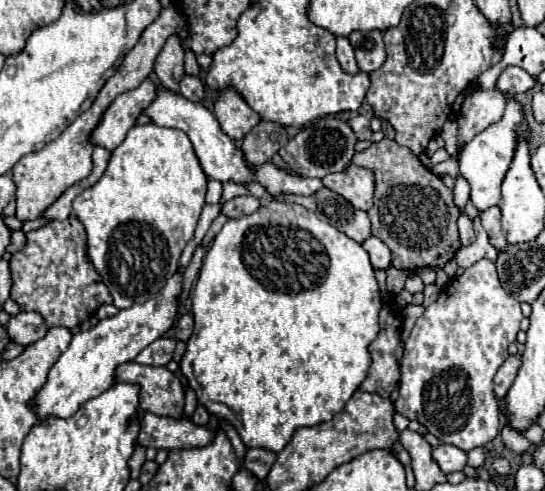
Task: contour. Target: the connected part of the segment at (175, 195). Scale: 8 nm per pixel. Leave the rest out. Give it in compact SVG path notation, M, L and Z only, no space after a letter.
M144 124L144 126L134 126L128 130L128 136L126 140L112 150L110 154L110 162L108 162L108 168L106 172L102 174L102 178L90 186L88 190L80 192L76 198L74 198L74 212L76 212L76 218L84 224L86 228L86 234L88 234L88 256L92 260L92 264L98 268L104 284L108 286L112 298L114 298L114 306L116 308L130 308L132 304L136 302L144 302L148 300L148 294L154 294L154 292L160 292L164 282L176 272L178 268L178 260L180 260L180 254L184 250L184 246L188 244L188 240L194 236L194 228L196 228L196 222L198 222L198 216L202 212L202 206L204 206L204 194L206 194L206 174L204 170L200 168L200 162L194 154L194 148L188 140L188 136L182 132L182 130L174 130L174 128L162 128L162 126L156 126L156 124Z

